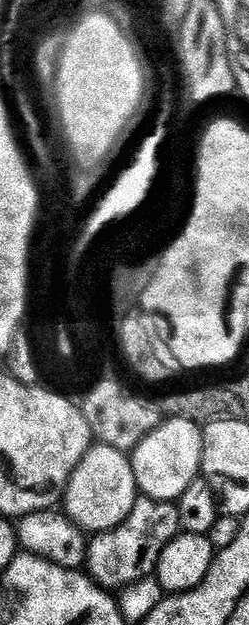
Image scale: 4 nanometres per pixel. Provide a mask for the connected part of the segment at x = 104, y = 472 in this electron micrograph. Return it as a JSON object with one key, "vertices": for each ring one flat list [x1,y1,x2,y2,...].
{"vertices":[[94,445,86,452,80,465,72,473,64,496,65,514,79,531,111,531,130,516,134,502,140,498,138,482,130,461,131,456,127,452,117,451,111,447]]}

